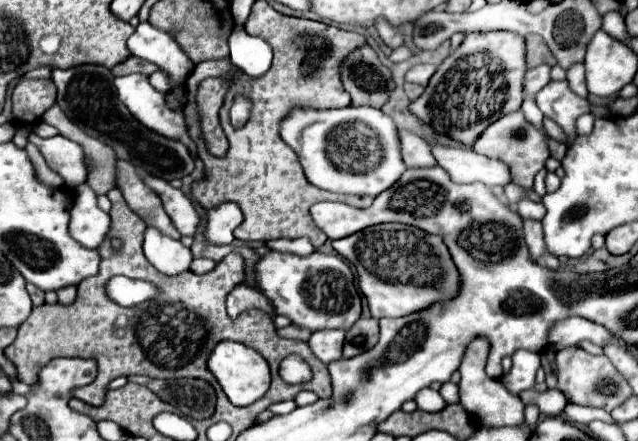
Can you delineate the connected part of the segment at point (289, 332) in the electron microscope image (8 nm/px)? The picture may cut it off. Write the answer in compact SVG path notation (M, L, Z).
M287 326L285 328L277 329L276 332L281 338L303 340L303 342L307 342L307 340L309 340L309 336L311 336L311 332L309 332L309 330L303 330L303 328L299 328L299 326Z

